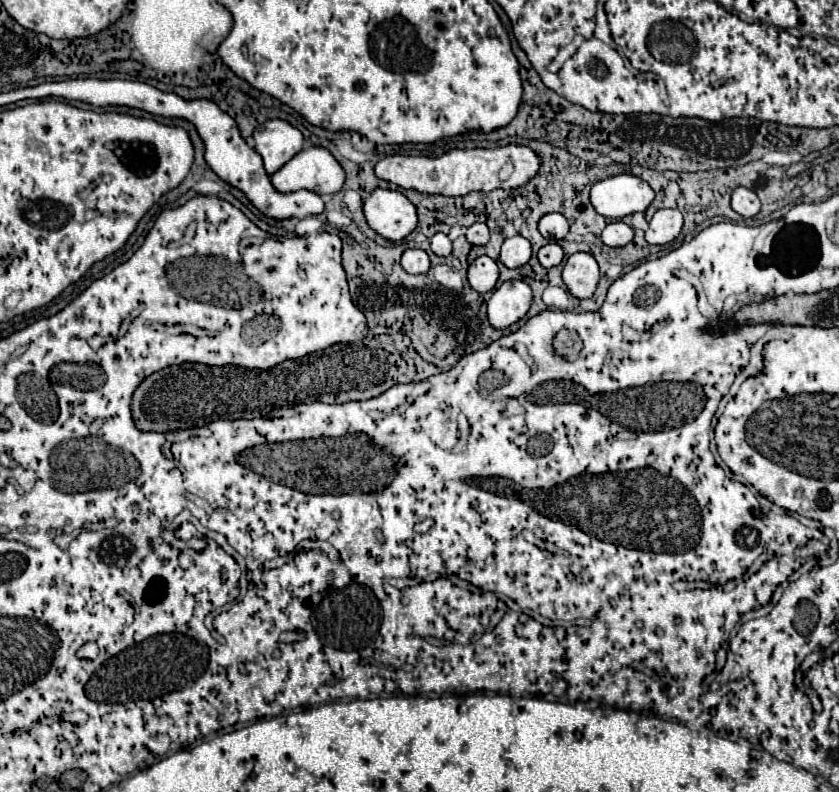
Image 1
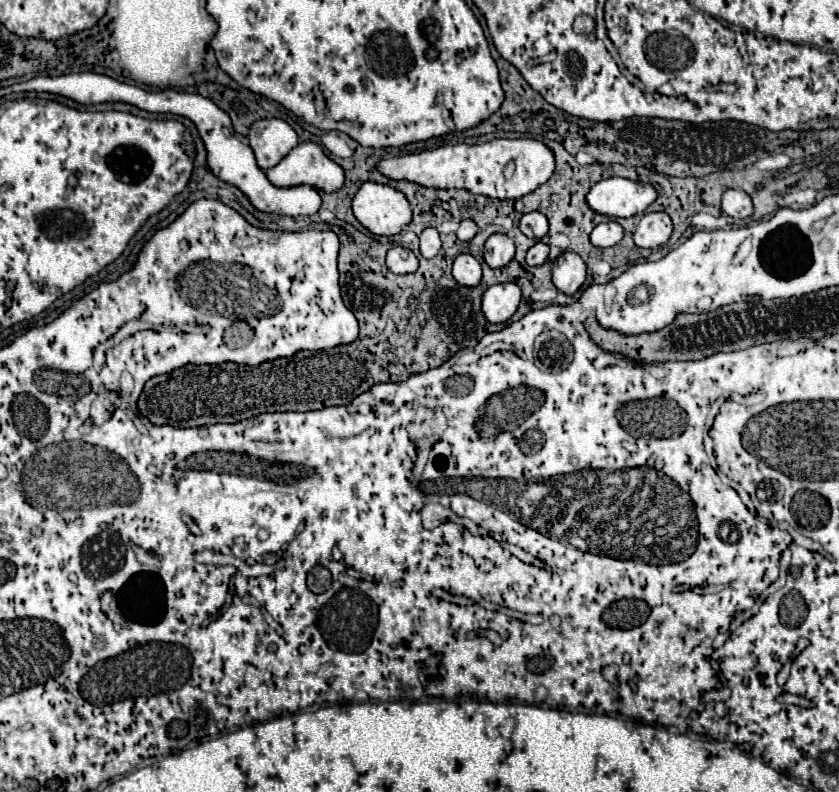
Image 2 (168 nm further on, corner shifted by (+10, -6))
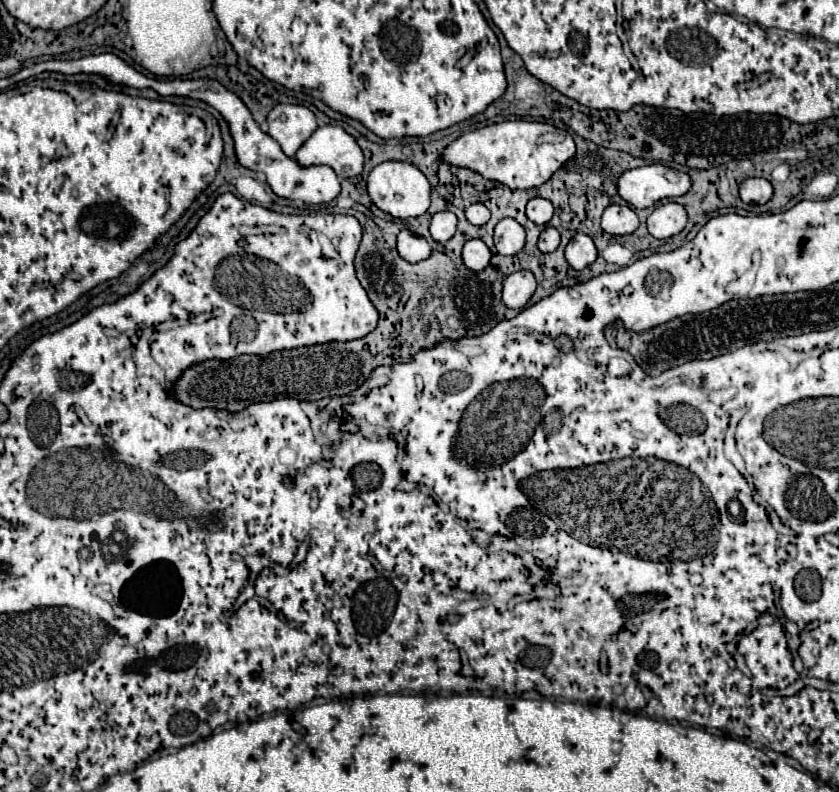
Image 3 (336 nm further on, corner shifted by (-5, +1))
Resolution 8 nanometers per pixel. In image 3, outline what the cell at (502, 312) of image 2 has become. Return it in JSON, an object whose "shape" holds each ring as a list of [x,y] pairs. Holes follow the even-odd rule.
{"shape":[[[515,271],[505,279],[503,303],[511,309],[523,309],[535,293],[535,277],[531,271]]]}

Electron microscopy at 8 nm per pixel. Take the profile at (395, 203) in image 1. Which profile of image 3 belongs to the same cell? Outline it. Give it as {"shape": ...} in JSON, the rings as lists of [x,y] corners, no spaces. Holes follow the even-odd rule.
{"shape":[[[383,161],[379,163],[367,177],[367,191],[371,201],[383,209],[385,213],[393,215],[395,219],[407,217],[421,217],[429,209],[429,193],[431,185],[427,177],[411,163],[405,161]]]}

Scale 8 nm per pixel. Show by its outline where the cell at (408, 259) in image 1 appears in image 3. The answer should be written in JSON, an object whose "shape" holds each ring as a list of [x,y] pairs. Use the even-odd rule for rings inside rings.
{"shape":[[[403,229],[399,235],[397,235],[397,249],[399,249],[399,255],[409,261],[409,263],[417,263],[417,261],[423,261],[431,255],[431,247],[429,243],[419,237],[419,235],[413,235],[409,229]]]}

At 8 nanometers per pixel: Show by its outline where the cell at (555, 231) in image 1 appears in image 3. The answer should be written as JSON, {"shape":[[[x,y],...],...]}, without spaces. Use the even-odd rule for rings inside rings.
{"shape":[[[533,197],[527,203],[527,217],[537,223],[537,225],[547,225],[553,217],[553,205],[551,201],[543,199],[543,197]]]}

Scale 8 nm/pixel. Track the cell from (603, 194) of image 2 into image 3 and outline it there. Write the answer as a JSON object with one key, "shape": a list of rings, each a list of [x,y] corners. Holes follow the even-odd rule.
{"shape":[[[661,163],[629,169],[619,177],[619,195],[635,209],[653,207],[659,199],[679,197],[691,189],[691,177],[685,171]]]}

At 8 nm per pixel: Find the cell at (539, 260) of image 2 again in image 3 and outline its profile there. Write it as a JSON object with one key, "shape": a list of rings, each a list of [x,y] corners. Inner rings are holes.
{"shape":[[[545,227],[543,233],[539,235],[539,243],[537,247],[543,251],[543,253],[549,253],[549,251],[555,251],[559,247],[559,231],[555,227]]]}

